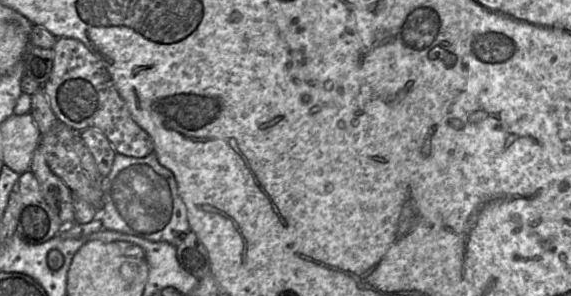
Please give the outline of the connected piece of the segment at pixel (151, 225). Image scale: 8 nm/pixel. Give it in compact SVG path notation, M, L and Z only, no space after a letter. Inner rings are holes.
M154 152L142 158L117 153L110 173L102 179L102 191L104 207L98 218L85 224L64 225L57 235L79 239L105 228L177 247L190 231L177 181L172 172L160 164Z

